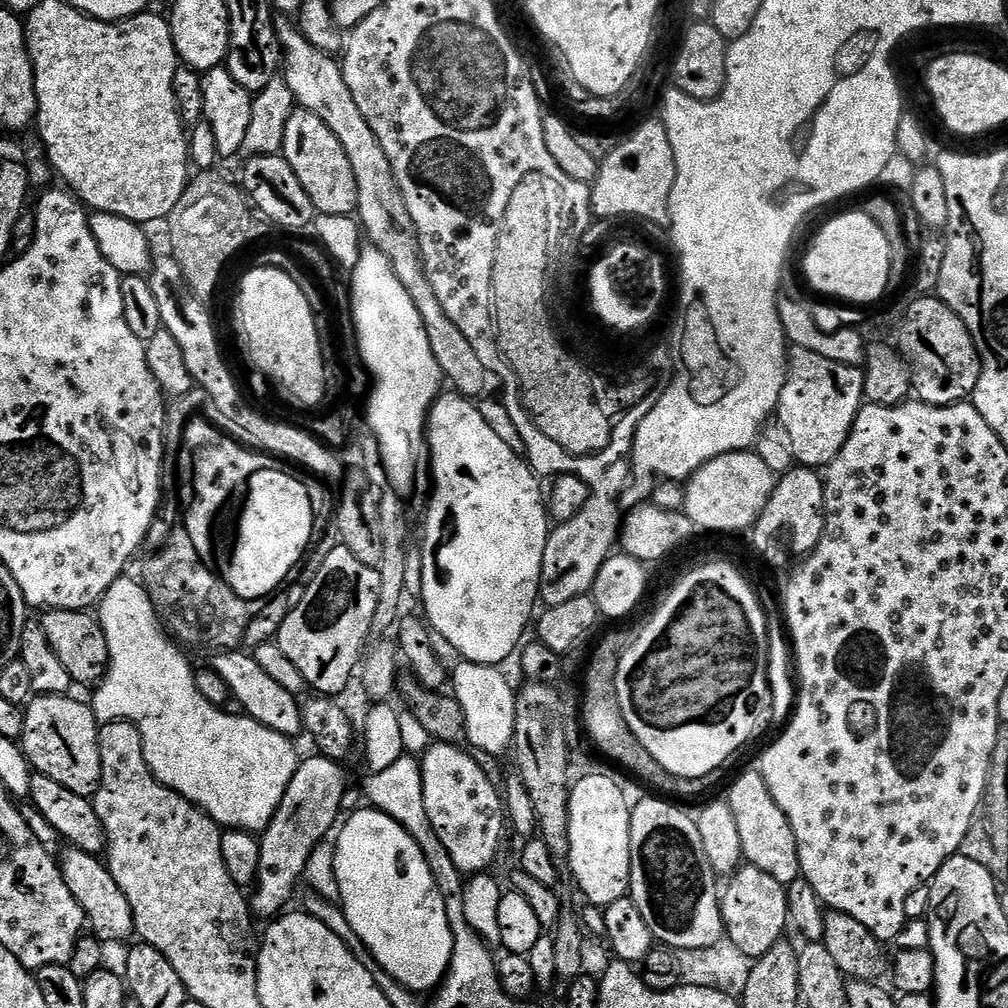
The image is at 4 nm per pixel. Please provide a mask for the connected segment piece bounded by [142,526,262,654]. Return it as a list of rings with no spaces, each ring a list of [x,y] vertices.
[[[183,526],[173,527],[164,547],[147,559],[142,583],[157,616],[177,641],[185,640],[192,648],[209,648],[212,654],[241,647],[247,627],[261,612],[261,601],[234,594],[223,575],[215,576],[204,565],[205,557],[194,547],[194,541]]]

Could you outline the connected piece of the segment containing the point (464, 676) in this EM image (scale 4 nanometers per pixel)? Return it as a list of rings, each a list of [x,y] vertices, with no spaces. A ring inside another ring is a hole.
[[[461,659],[459,663],[450,672],[450,692],[461,704],[462,714],[465,715],[467,743],[472,743],[471,747],[477,753],[500,756],[507,748],[509,751],[513,747],[516,738],[517,689],[512,688],[511,682],[500,673],[499,667],[475,664],[473,660],[466,659]]]

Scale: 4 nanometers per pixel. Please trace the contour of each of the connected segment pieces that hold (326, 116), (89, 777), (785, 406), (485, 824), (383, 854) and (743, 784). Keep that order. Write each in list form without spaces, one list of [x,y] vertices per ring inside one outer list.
[[[284,14],[275,17],[276,37],[282,53],[282,79],[290,86],[290,94],[297,105],[310,110],[310,114],[318,114],[318,118],[330,126],[334,138],[342,142],[342,150],[346,150],[346,159],[354,170],[354,182],[358,182],[356,216],[363,235],[371,247],[382,250],[382,254],[390,258],[390,266],[394,274],[398,274],[398,282],[402,282],[410,298],[414,298],[414,306],[418,306],[418,314],[426,326],[426,338],[430,338],[430,350],[434,350],[434,358],[438,358],[445,381],[459,395],[491,397],[501,387],[502,381],[496,377],[494,370],[486,370],[486,366],[482,366],[474,346],[466,342],[462,330],[446,318],[438,298],[434,298],[434,286],[430,286],[424,273],[418,230],[414,226],[414,218],[410,218],[410,210],[406,210],[406,198],[402,198],[398,178],[394,178],[394,166],[390,166],[390,158],[386,158],[386,150],[382,150],[378,134],[374,134],[374,130],[370,130],[370,122],[362,118],[362,110],[358,110],[358,102],[354,102],[354,94],[350,94],[350,86],[346,86],[341,61],[335,55],[328,55],[312,46],[299,27],[288,20],[291,19]]]
[[[36,696],[24,708],[22,747],[29,765],[39,775],[62,782],[74,794],[95,797],[100,789],[100,724],[91,707],[67,696]]]
[[[792,348],[787,353],[787,358],[788,374],[784,377],[782,394],[775,415],[780,416],[780,424],[788,435],[786,443],[792,450],[793,461],[805,468],[827,469],[832,459],[842,450],[842,446],[846,446],[846,438],[852,432],[856,415],[865,403],[865,373],[860,368],[834,362],[830,358],[822,358],[822,354],[814,354],[814,350]]]
[[[433,743],[420,760],[422,770],[422,786],[426,794],[426,814],[430,814],[430,826],[438,834],[442,846],[450,850],[450,858],[454,858],[454,866],[461,874],[484,874],[496,860],[500,852],[500,839],[506,832],[506,813],[504,801],[499,787],[492,785],[490,777],[484,773],[484,768],[475,760],[477,757],[471,751],[463,752],[464,748],[455,744]]]
[[[371,806],[361,807],[359,811],[351,813],[345,820],[348,821],[345,822],[344,829],[340,832],[340,837],[334,840],[336,848],[334,870],[336,871],[338,890],[341,891],[338,904],[344,910],[344,917],[350,922],[354,934],[358,934],[358,938],[362,938],[362,942],[368,947],[368,953],[379,968],[386,974],[393,976],[409,992],[425,994],[424,992],[429,991],[428,993],[431,993],[433,990],[439,989],[444,977],[448,974],[448,967],[452,965],[452,922],[450,919],[450,909],[448,905],[442,902],[442,894],[436,888],[434,874],[430,870],[430,866],[426,862],[426,858],[422,854],[418,842],[414,842],[411,834],[398,822],[394,822],[394,818],[390,818],[384,812],[376,811]]]
[[[759,771],[742,773],[726,793],[726,799],[730,810],[734,810],[734,822],[738,822],[738,838],[742,838],[744,860],[785,886],[800,878],[800,859],[794,830],[790,830],[786,814],[778,810],[778,802],[770,798],[770,790]]]

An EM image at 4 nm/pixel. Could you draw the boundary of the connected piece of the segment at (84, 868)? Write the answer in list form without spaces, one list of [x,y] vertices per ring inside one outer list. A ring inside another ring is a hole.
[[[71,846],[65,847],[64,857],[59,857],[60,873],[78,906],[82,906],[87,923],[97,940],[124,940],[134,932],[132,923],[132,911],[130,902],[126,902],[126,894],[114,882],[107,863],[100,856],[86,854],[86,850],[80,850]]]

